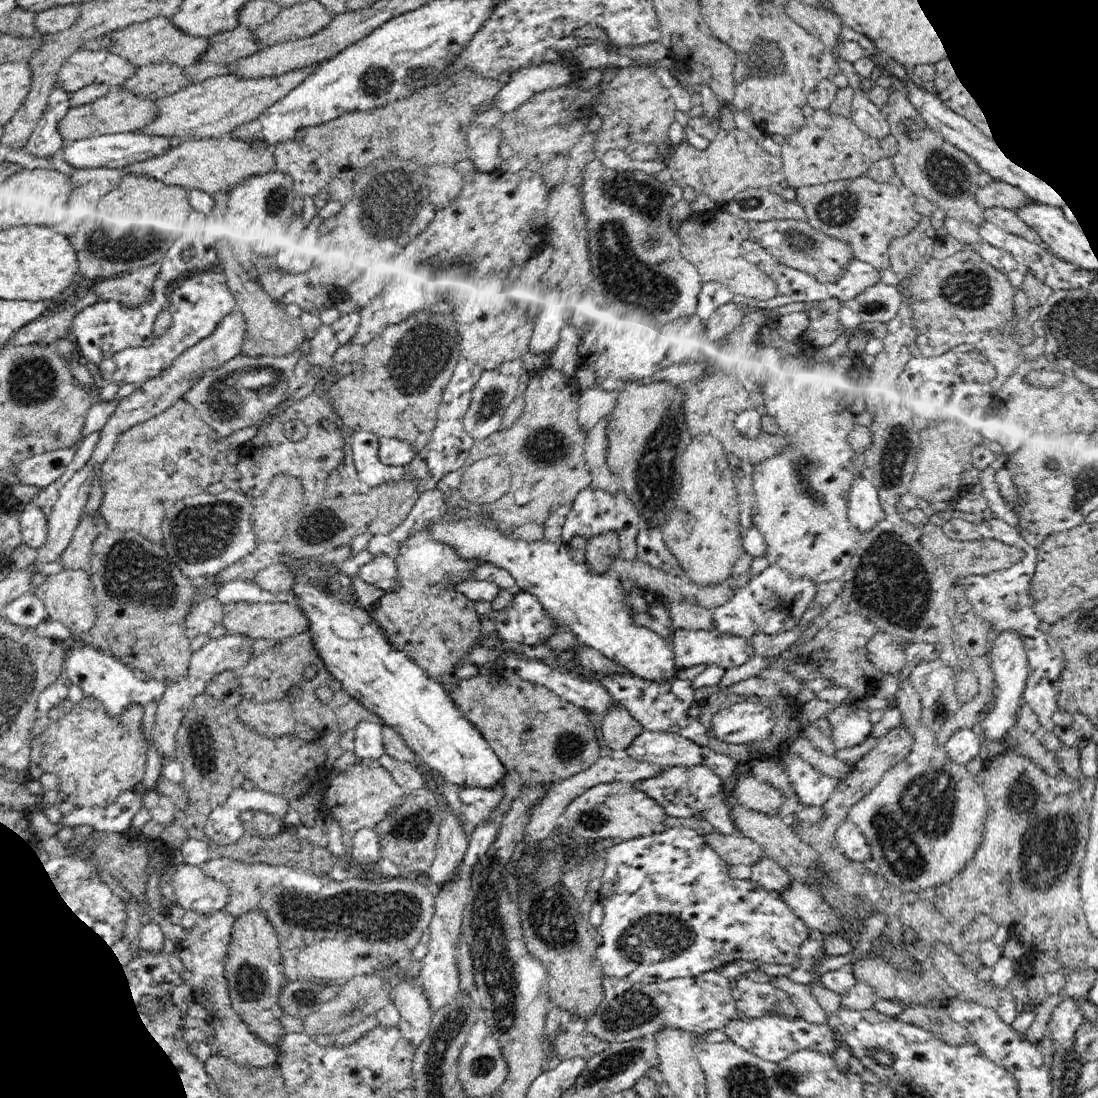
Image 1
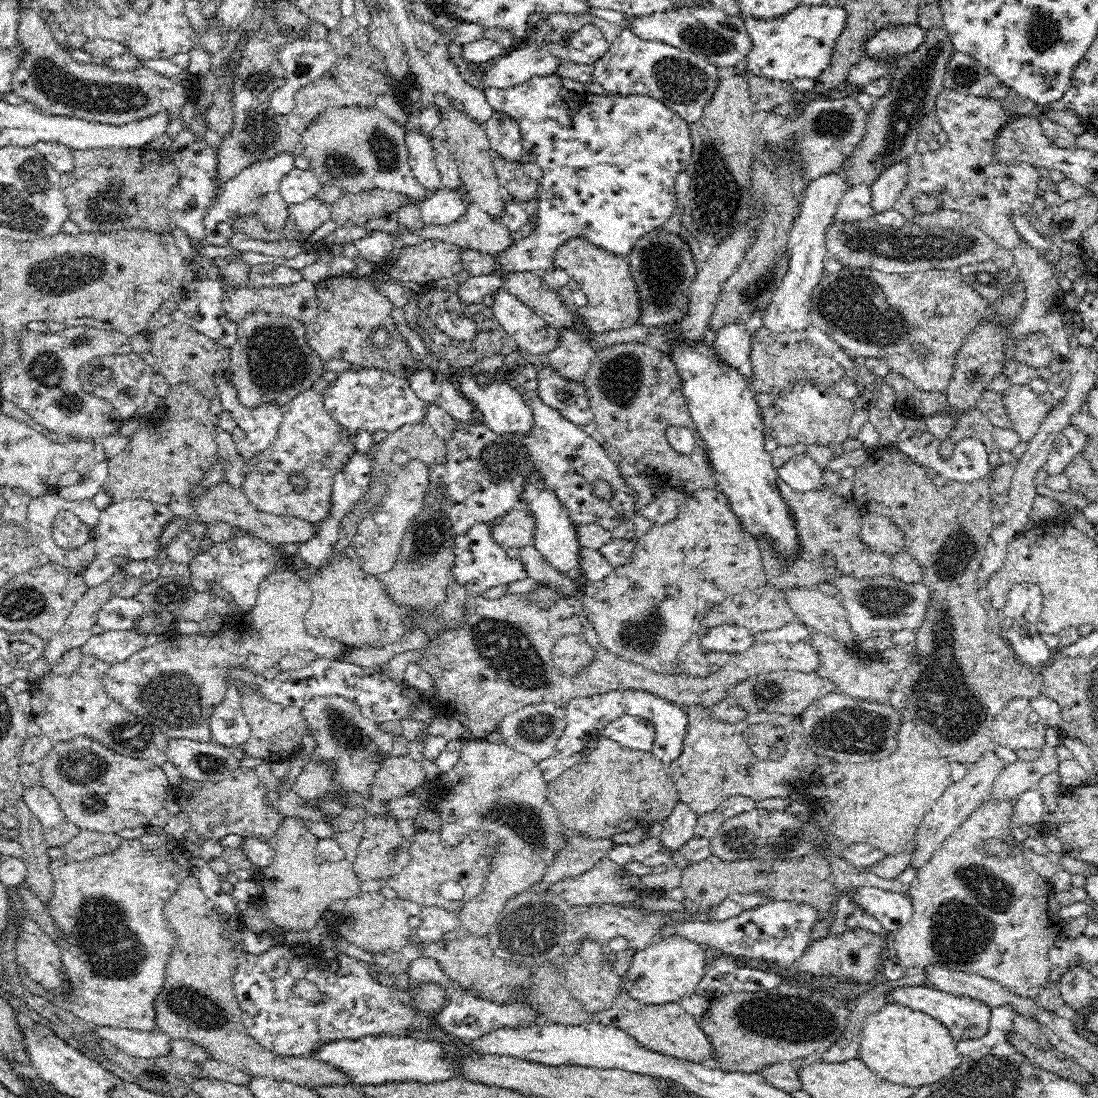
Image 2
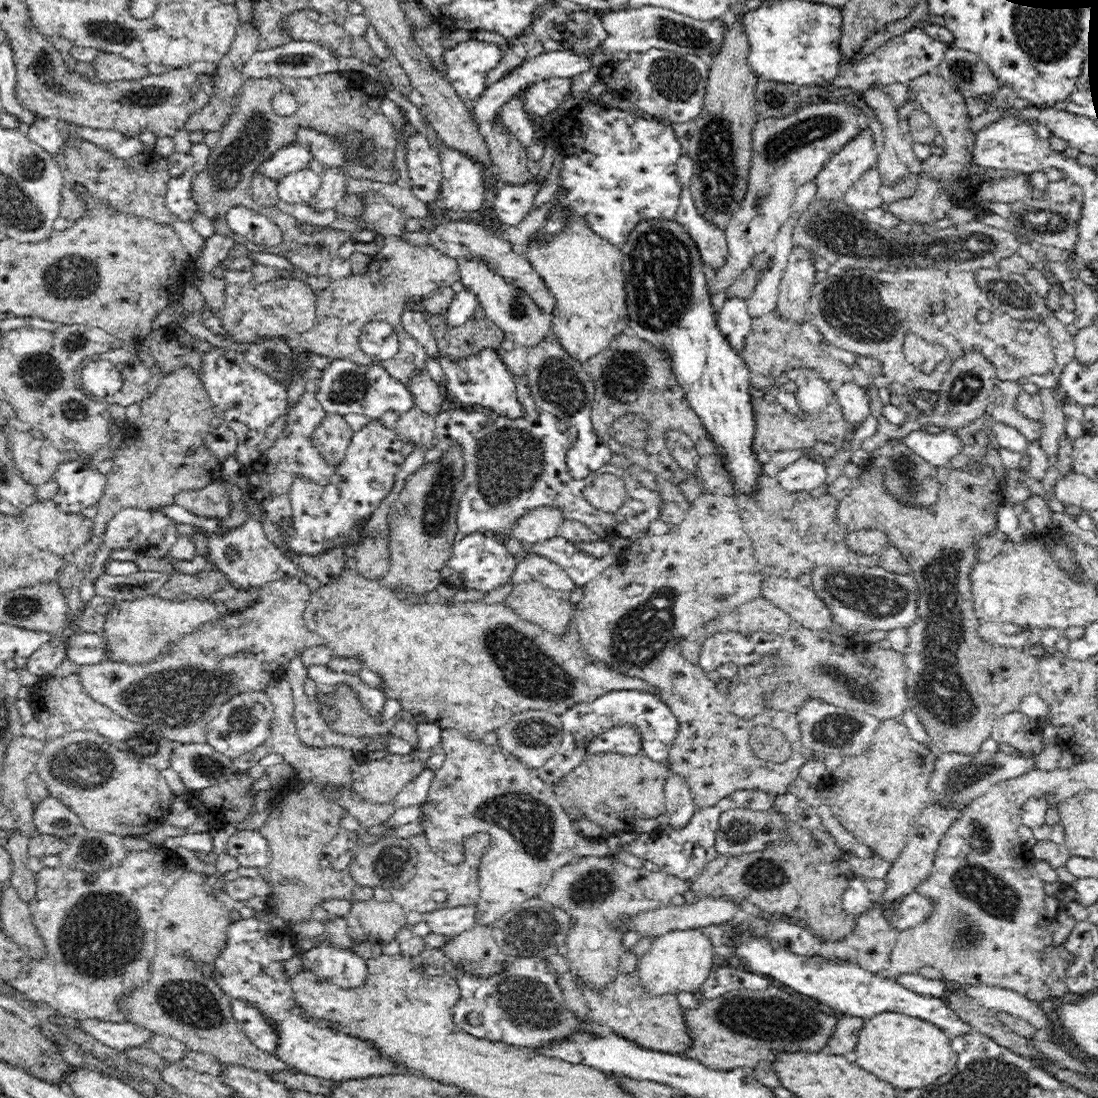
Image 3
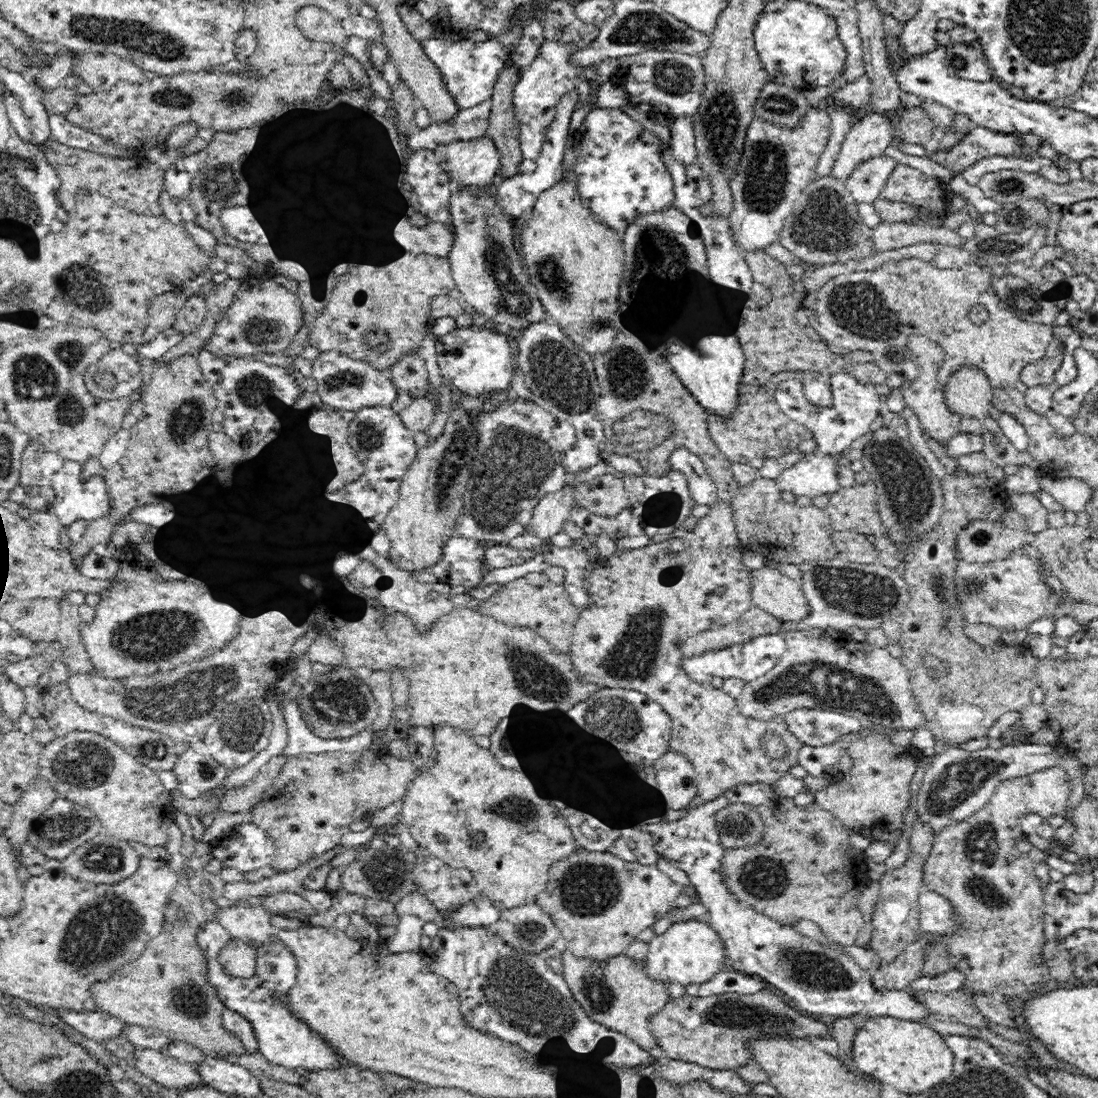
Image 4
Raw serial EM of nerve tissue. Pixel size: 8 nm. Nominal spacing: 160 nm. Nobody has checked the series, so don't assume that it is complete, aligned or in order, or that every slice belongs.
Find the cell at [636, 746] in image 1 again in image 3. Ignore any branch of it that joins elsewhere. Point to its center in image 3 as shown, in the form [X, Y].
[506, 306]

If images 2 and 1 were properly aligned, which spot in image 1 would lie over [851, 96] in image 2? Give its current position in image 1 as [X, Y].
[487, 1096]

